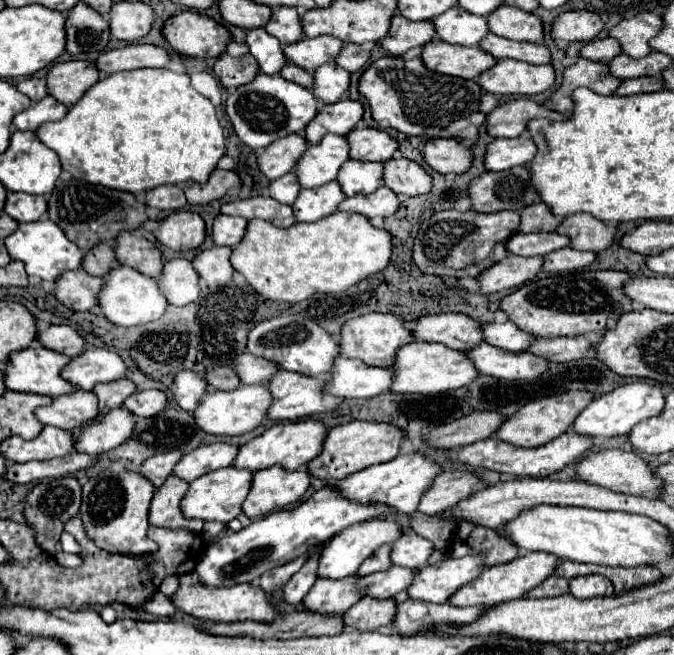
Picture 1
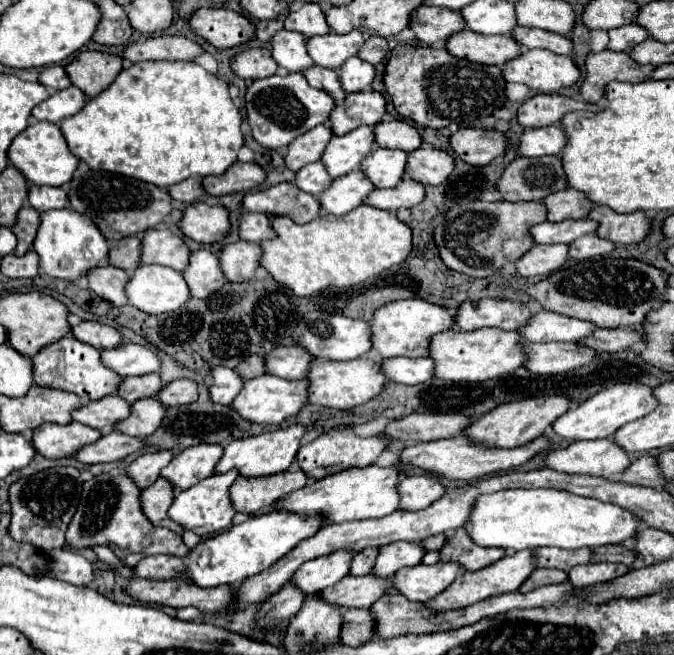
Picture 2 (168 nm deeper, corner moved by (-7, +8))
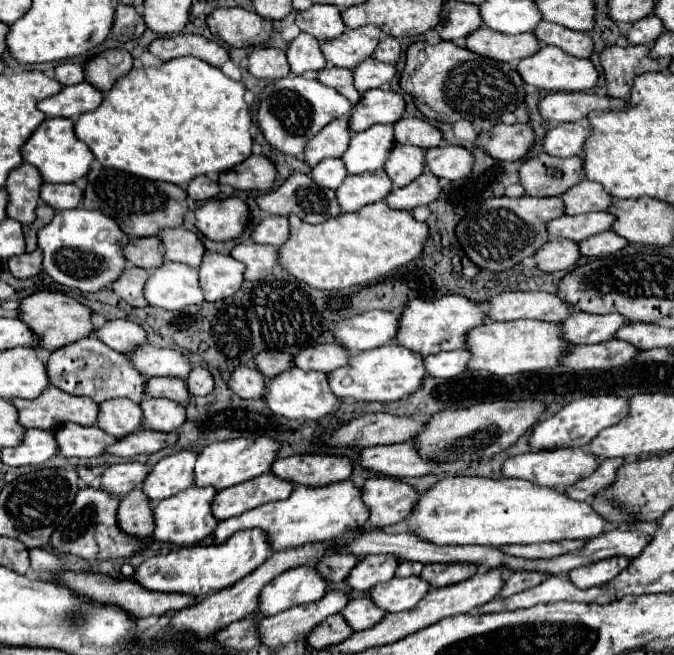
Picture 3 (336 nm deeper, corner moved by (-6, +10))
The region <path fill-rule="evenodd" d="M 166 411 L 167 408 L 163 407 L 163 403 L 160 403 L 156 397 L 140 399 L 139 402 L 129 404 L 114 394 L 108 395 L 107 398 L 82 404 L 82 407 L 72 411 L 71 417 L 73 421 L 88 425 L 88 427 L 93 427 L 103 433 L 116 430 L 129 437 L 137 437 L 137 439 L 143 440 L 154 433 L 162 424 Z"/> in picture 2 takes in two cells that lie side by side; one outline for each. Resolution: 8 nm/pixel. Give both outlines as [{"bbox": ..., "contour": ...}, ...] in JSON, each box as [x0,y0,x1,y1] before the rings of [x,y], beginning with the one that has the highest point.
[{"bbox":[71,394,130,433],"contour":[[[114,394],[82,404],[82,407],[72,411],[71,417],[73,421],[107,433],[113,430],[115,423],[126,419],[130,410],[130,404]]]},{"bbox":[113,397,167,440],"contour":[[[156,397],[140,399],[131,403],[130,408],[128,417],[115,423],[113,430],[142,440],[158,429],[167,411]]]}]

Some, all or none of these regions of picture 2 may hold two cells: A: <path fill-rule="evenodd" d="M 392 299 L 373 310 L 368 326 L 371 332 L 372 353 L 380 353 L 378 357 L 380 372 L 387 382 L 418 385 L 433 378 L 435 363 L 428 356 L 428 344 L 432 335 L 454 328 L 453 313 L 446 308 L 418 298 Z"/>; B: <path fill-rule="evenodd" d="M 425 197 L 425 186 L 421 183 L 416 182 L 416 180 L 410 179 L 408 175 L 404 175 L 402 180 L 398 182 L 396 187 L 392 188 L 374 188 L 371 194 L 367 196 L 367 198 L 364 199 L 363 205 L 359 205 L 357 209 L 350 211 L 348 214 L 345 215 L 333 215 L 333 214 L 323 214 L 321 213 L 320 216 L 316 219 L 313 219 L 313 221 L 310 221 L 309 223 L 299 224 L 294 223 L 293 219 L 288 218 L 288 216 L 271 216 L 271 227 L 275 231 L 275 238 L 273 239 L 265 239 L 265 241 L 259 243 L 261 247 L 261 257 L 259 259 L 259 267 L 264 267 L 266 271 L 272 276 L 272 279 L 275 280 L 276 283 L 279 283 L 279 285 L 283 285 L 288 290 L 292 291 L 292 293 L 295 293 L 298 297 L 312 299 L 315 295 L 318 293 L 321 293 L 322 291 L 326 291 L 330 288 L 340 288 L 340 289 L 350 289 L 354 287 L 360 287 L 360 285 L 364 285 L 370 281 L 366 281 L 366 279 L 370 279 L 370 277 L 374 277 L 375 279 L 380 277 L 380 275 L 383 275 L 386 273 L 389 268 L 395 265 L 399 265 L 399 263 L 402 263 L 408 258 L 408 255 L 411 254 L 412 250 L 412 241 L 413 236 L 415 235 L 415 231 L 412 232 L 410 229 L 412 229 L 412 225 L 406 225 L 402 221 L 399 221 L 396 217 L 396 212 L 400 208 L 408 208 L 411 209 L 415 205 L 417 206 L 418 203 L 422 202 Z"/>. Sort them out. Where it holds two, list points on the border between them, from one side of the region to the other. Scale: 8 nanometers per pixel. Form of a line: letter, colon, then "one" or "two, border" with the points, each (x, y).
A: two, border (426, 356), (403, 357), (380, 358)
B: two, border (363, 204), (366, 203), (377, 208), (395, 212)

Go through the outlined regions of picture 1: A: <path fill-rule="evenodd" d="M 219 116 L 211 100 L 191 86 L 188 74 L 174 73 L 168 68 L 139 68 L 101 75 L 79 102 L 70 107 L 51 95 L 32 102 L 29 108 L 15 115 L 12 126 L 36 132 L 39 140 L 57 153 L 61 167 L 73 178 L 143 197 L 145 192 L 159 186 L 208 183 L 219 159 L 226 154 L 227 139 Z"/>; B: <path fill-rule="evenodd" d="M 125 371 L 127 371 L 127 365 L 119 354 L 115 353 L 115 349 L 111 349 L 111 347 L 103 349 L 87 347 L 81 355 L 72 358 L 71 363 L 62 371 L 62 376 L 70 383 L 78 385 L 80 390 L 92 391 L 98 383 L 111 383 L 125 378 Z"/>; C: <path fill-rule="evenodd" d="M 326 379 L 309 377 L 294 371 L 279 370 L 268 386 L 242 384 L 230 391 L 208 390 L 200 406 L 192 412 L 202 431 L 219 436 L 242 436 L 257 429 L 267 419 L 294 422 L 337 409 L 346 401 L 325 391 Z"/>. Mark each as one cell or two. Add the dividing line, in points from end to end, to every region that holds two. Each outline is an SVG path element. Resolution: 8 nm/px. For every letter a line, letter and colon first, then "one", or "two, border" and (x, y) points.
A: two, border (69, 107), (63, 118), (45, 122), (36, 132)
B: one
C: two, border (266, 386), (272, 398), (267, 410), (268, 418)

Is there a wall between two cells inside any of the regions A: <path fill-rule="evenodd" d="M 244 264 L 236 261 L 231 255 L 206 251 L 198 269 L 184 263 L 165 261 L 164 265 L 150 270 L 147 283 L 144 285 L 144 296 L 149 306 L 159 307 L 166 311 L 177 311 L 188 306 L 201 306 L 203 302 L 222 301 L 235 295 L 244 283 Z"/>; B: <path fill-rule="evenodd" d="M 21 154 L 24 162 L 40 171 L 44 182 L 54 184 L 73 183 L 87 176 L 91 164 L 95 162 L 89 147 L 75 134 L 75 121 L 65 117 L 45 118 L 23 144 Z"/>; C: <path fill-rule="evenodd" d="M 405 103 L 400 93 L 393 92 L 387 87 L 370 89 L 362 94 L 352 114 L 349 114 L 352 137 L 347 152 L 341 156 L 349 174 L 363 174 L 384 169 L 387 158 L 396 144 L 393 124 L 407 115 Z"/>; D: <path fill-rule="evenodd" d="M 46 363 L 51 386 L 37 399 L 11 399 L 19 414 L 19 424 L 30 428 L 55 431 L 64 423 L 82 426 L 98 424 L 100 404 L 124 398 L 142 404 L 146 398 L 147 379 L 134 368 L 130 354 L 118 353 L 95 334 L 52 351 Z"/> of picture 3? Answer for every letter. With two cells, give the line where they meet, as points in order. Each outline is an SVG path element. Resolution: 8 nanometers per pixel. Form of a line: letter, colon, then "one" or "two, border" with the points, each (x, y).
A: two, border (198, 269), (199, 288), (205, 300)
B: one
C: two, border (392, 124), (378, 123), (363, 130), (352, 132)
D: two, border (51, 385), (57, 386), (70, 394), (87, 396), (99, 404)

